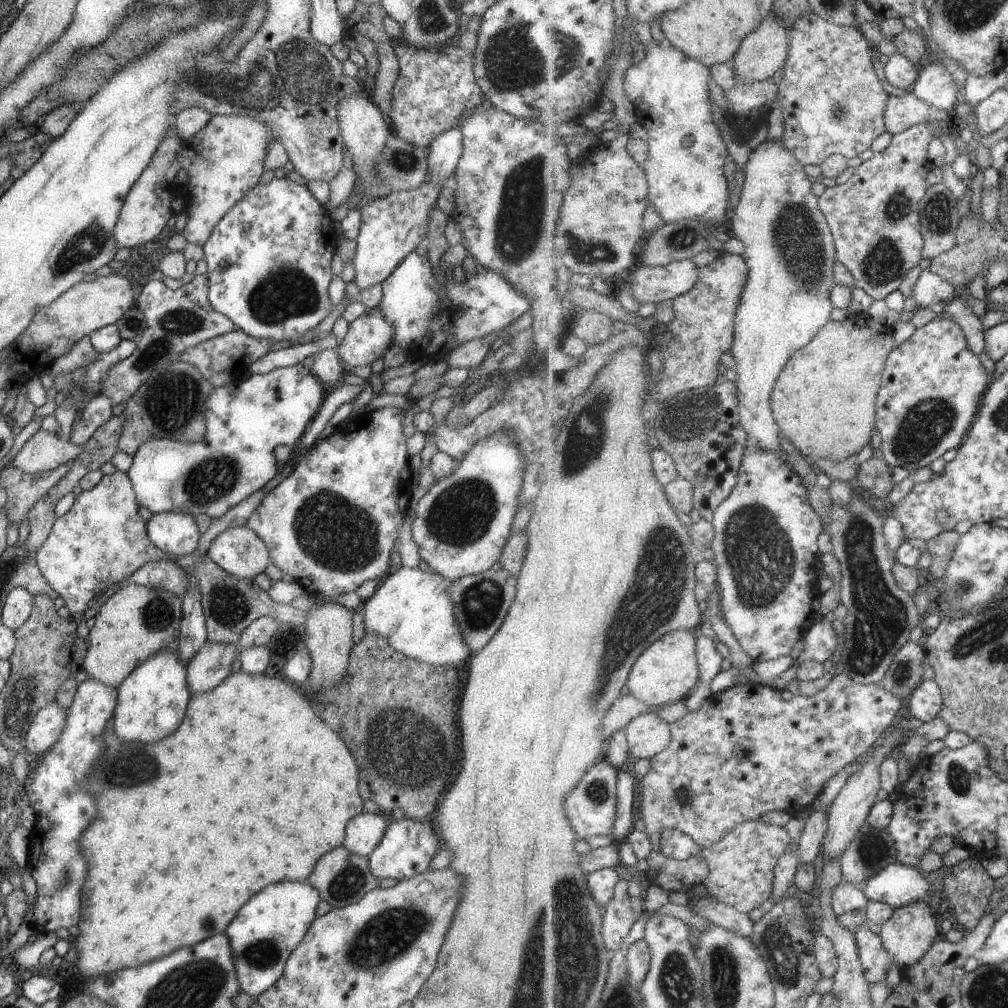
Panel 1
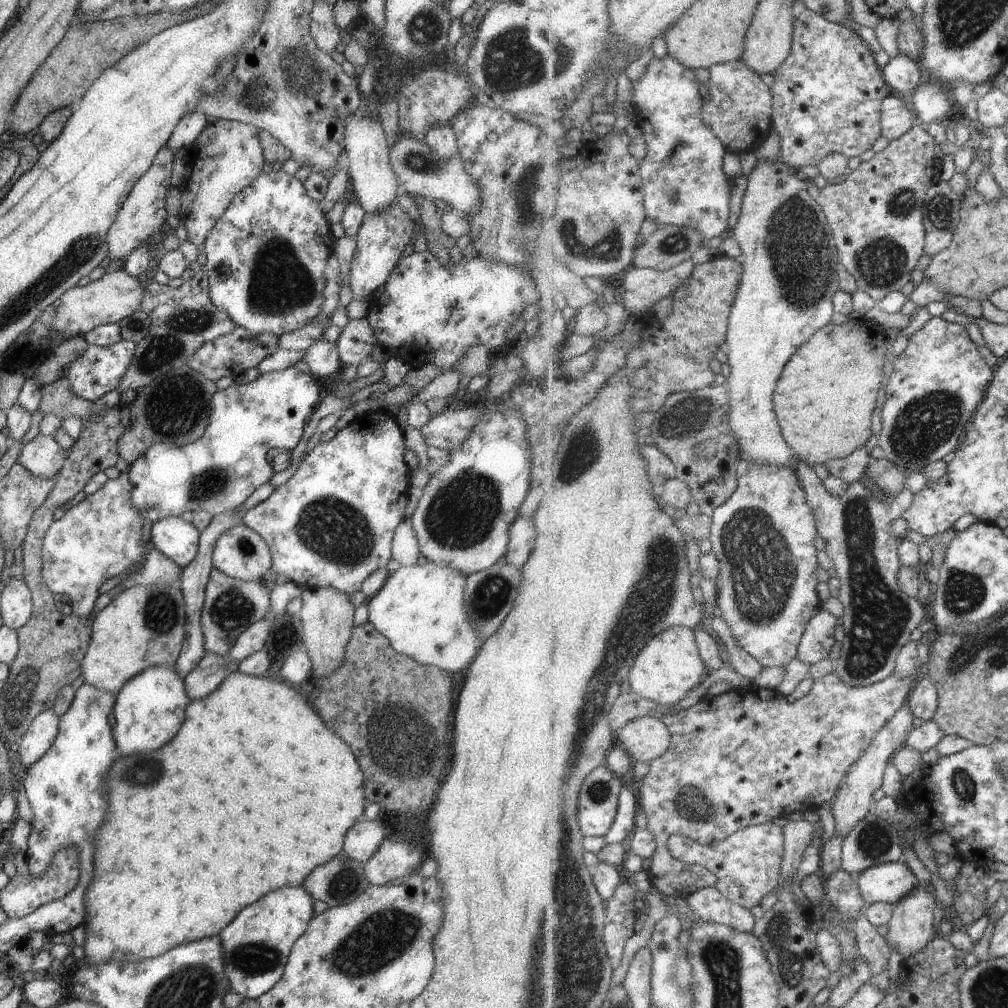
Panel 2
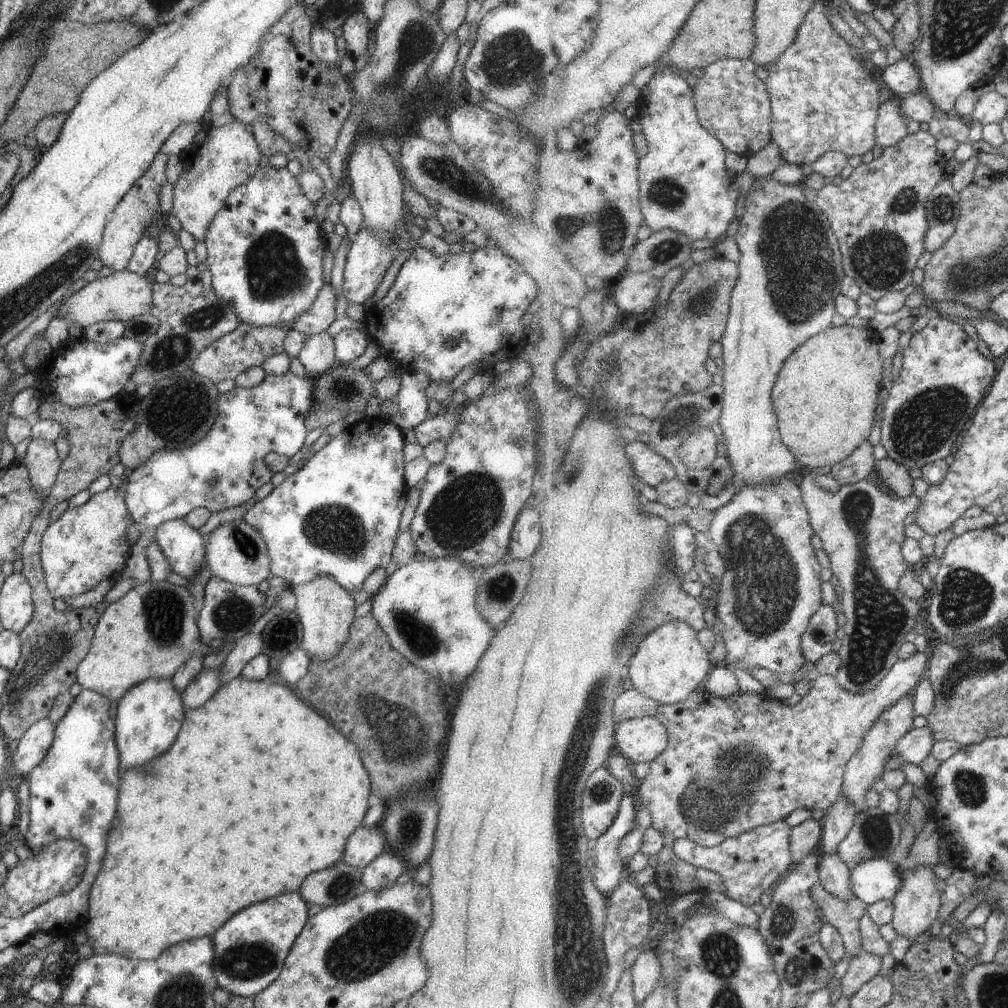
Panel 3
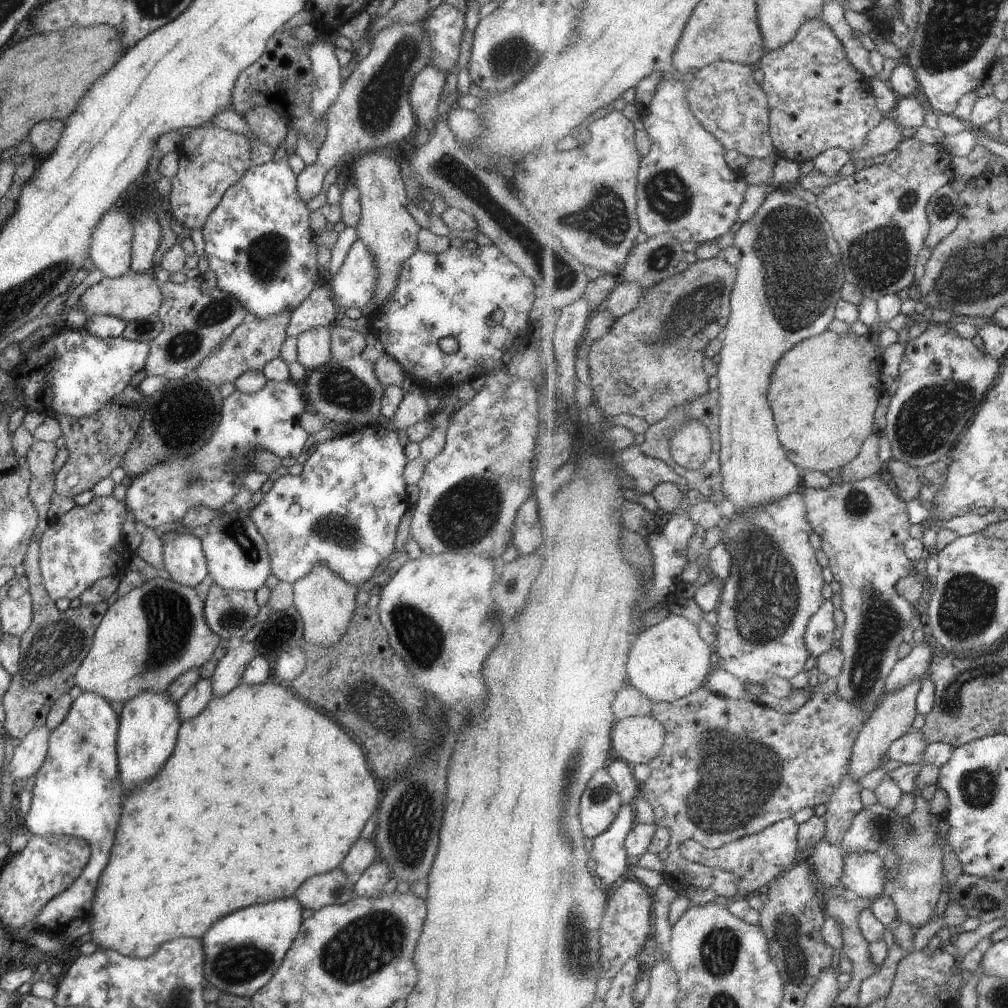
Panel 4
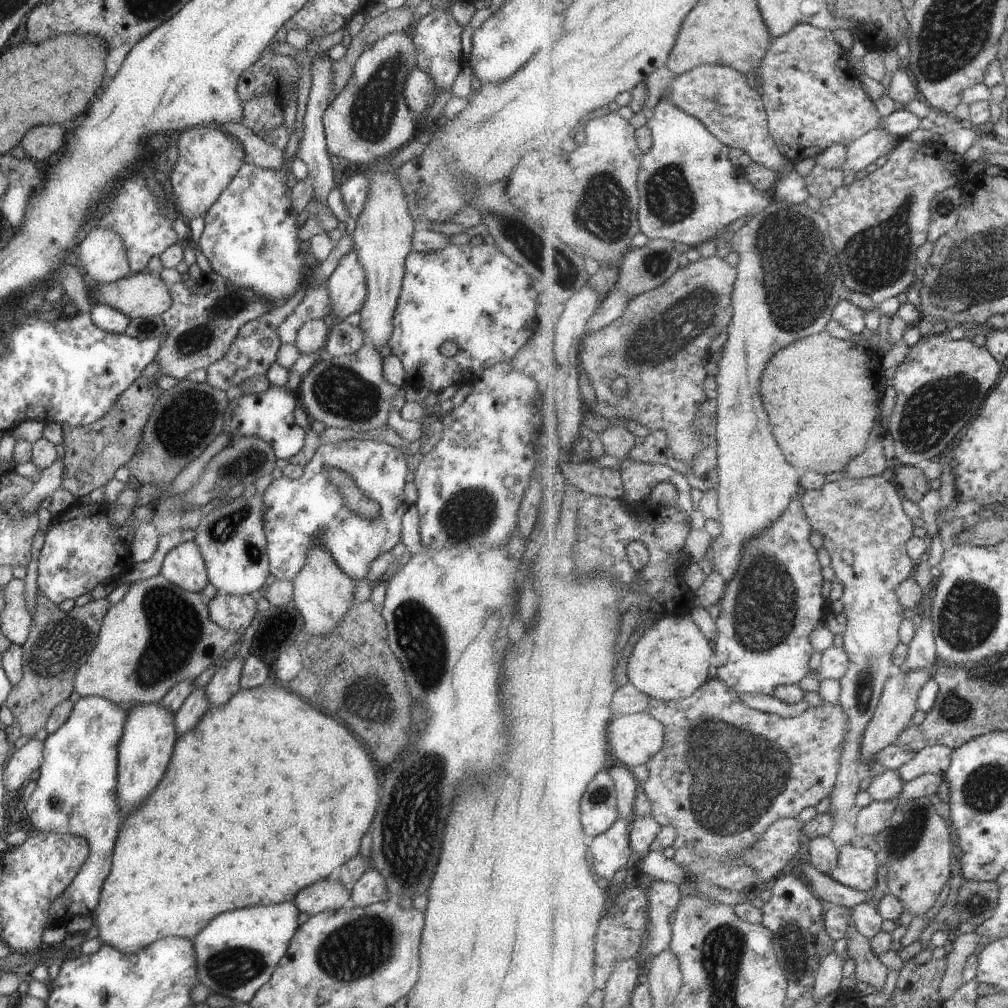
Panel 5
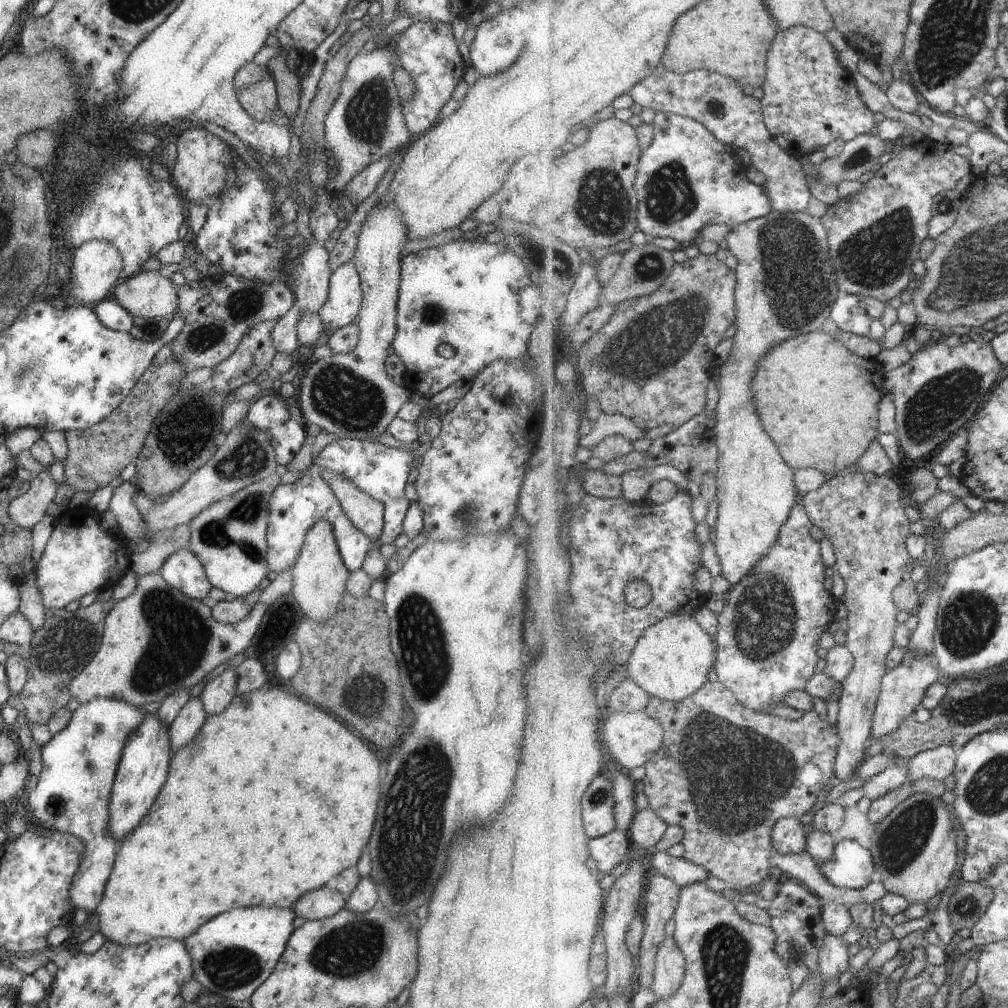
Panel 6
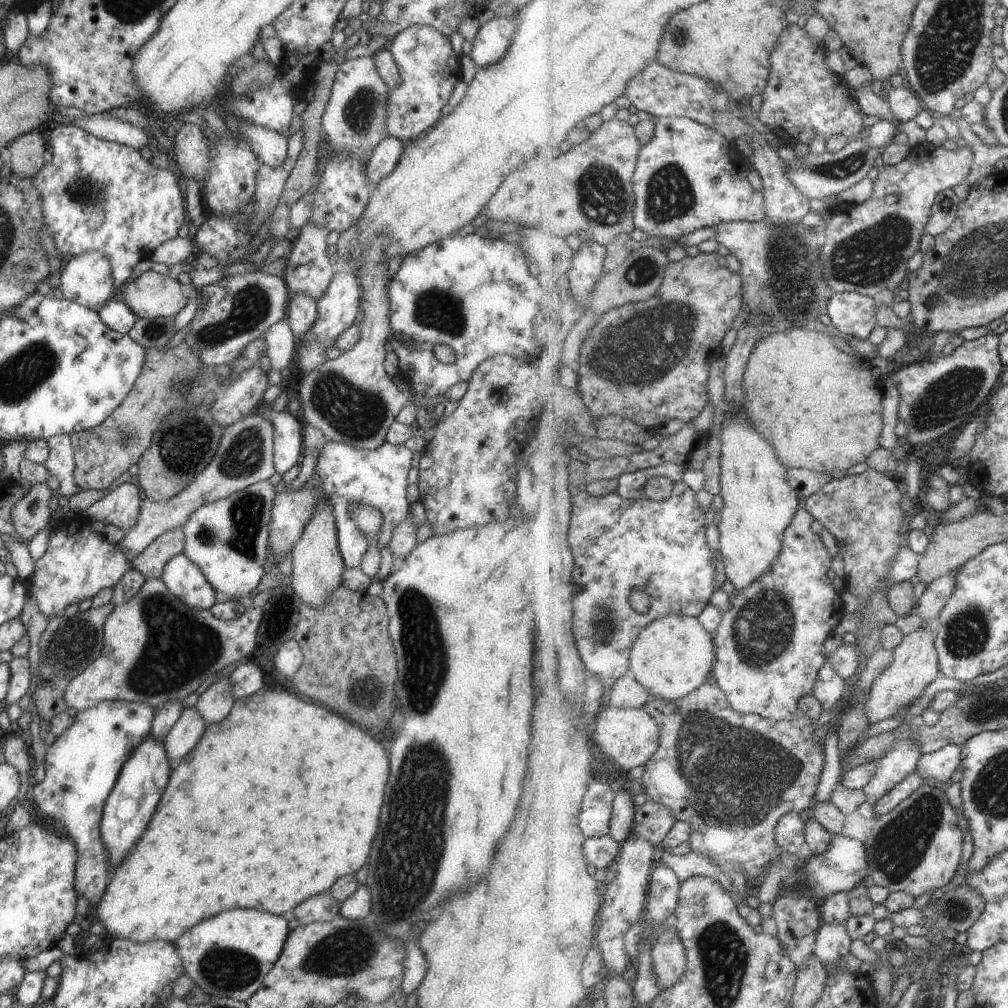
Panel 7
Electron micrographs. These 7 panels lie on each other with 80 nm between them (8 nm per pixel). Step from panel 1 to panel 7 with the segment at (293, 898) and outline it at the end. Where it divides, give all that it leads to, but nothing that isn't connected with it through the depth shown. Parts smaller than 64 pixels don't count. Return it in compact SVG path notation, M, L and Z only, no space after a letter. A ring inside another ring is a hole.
M233 908L219 912L211 918L205 918L185 930L179 938L173 940L173 946L179 954L179 960L183 964L184 973L193 980L194 985L211 997L228 997L229 999L246 1002L259 988L265 974L271 970L271 966L278 960L287 934L288 916L269 914L261 910L245 910L245 908Z

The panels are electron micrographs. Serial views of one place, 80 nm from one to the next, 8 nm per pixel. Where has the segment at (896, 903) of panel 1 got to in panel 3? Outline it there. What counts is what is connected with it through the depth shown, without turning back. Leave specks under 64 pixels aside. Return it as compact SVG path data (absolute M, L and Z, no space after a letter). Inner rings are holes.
M871 858L859 862L850 870L851 890L856 898L868 906L883 900L894 900L905 873L899 870L898 863Z

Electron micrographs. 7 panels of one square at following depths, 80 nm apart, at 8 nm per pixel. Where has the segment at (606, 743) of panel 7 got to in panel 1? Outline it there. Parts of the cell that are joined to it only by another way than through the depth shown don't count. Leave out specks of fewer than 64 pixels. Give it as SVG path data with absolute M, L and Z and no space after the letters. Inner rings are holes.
M656 712L634 718L625 729L634 760L647 758L651 761L665 751L672 741L670 723Z

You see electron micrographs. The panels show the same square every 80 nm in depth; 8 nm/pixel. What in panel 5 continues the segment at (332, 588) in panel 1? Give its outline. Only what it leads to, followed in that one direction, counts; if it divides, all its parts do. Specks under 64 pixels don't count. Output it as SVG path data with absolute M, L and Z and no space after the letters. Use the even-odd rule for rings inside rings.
M341 440L318 446L315 454L303 467L303 474L295 480L279 477L267 486L261 504L261 518L265 530L268 573L276 580L292 581L303 568L307 552L319 544L325 548L335 564L352 580L364 578L371 561L388 552L400 542L400 525L407 504L403 494L408 472L406 453L400 448L377 440ZM325 468L333 468L349 476L355 486L381 508L379 516L365 520L343 506L341 494L333 492Z

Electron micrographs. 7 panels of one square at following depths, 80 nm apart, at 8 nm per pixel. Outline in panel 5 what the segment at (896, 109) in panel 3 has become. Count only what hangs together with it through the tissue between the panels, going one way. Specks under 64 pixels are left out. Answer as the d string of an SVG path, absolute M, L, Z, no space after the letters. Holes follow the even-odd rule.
M883 127L870 131L866 136L861 136L860 140L847 144L847 160L841 168L837 168L837 172L843 172L843 176L854 172L859 177L865 174L869 164L875 164L875 160L882 156L888 157L901 141Z

